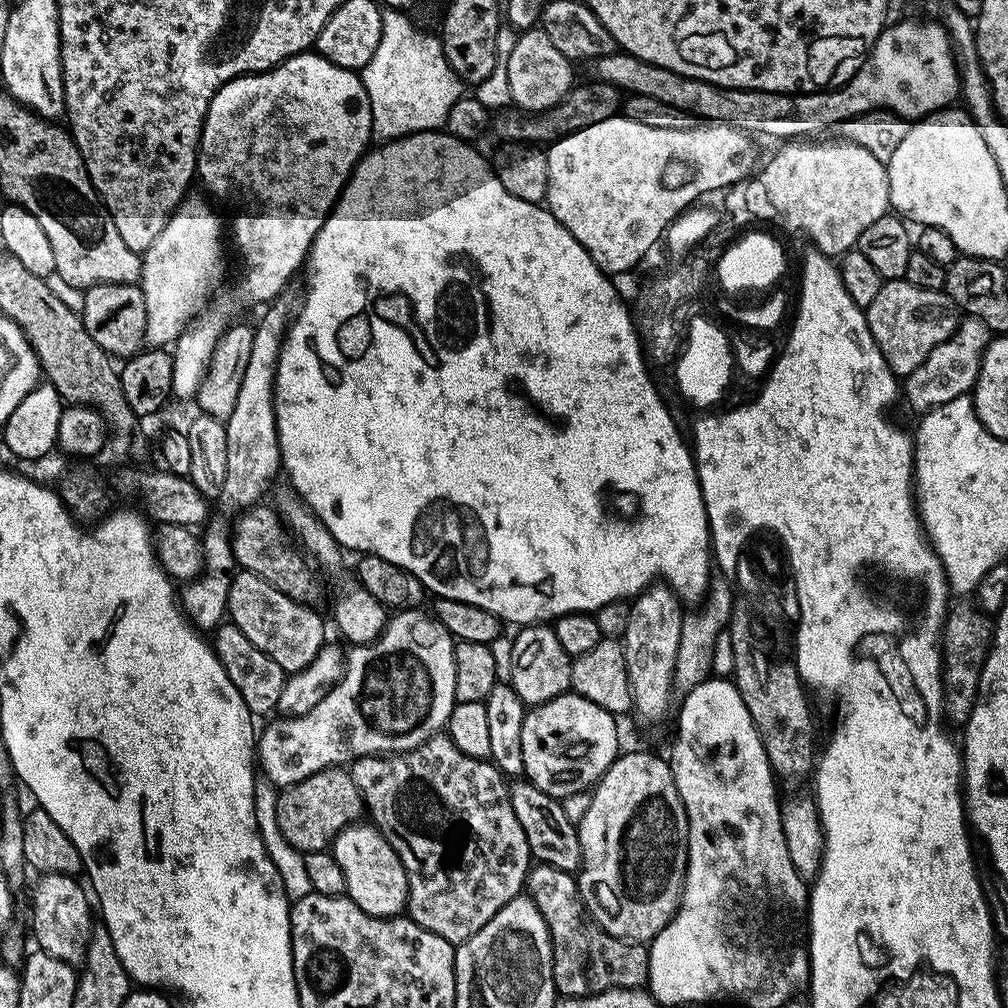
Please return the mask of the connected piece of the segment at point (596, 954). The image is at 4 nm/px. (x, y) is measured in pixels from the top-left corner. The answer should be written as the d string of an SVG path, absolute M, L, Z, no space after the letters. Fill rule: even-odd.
M539 862L529 867L526 877L526 888L533 900L540 908L542 918L546 918L546 926L550 930L552 939L552 957L554 958L554 982L556 991L561 997L593 996L611 988L638 988L643 989L648 982L648 949L643 943L623 940L612 936L594 918L588 914L587 908L577 907L576 920L572 917L572 896L567 888L575 889L578 880L573 873L563 872L549 864Z

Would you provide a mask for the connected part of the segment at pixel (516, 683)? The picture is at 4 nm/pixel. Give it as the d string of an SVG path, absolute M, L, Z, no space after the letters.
M532 622L512 640L512 689L525 706L545 704L565 695L572 686L572 660L558 643L555 627L544 622Z

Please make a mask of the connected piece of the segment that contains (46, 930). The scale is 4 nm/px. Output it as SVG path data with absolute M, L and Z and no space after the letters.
M45 872L37 880L40 881L32 888L32 936L36 939L35 947L54 958L62 958L62 962L79 965L87 952L94 925L94 908L89 893L75 876Z

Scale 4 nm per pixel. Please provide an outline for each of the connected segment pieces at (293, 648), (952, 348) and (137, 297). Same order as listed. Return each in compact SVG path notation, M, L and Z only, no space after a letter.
M239 569L233 576L227 594L227 617L229 621L249 638L268 657L274 658L286 674L300 672L314 658L326 642L324 620L315 611L315 607L292 600L272 583L266 582L252 571Z
M964 316L959 326L930 354L918 370L903 377L902 396L916 414L928 412L931 408L942 406L959 396L967 396L975 389L976 379L980 373L980 360L984 356L984 350L988 346L990 333L986 322L978 322L978 318Z
M95 284L83 289L84 305L80 307L80 320L90 338L109 356L125 360L141 351L145 343L146 298L136 284Z

